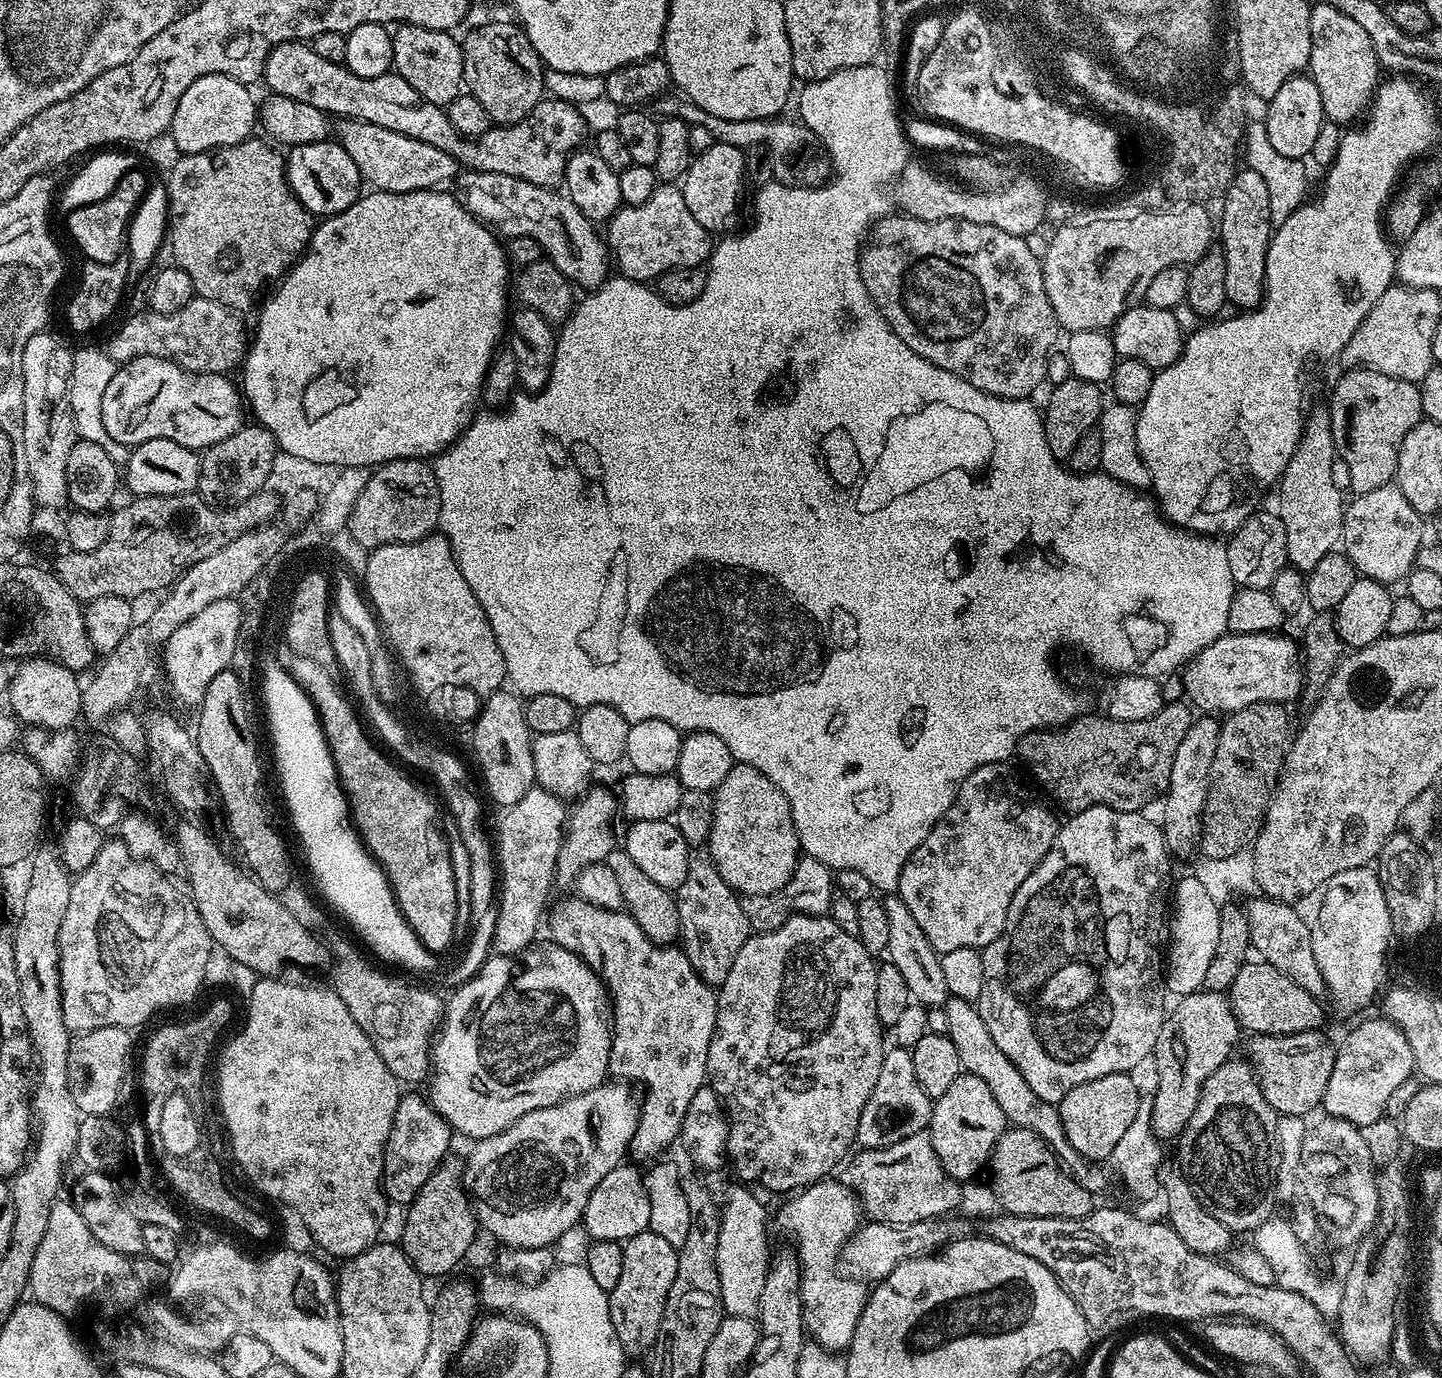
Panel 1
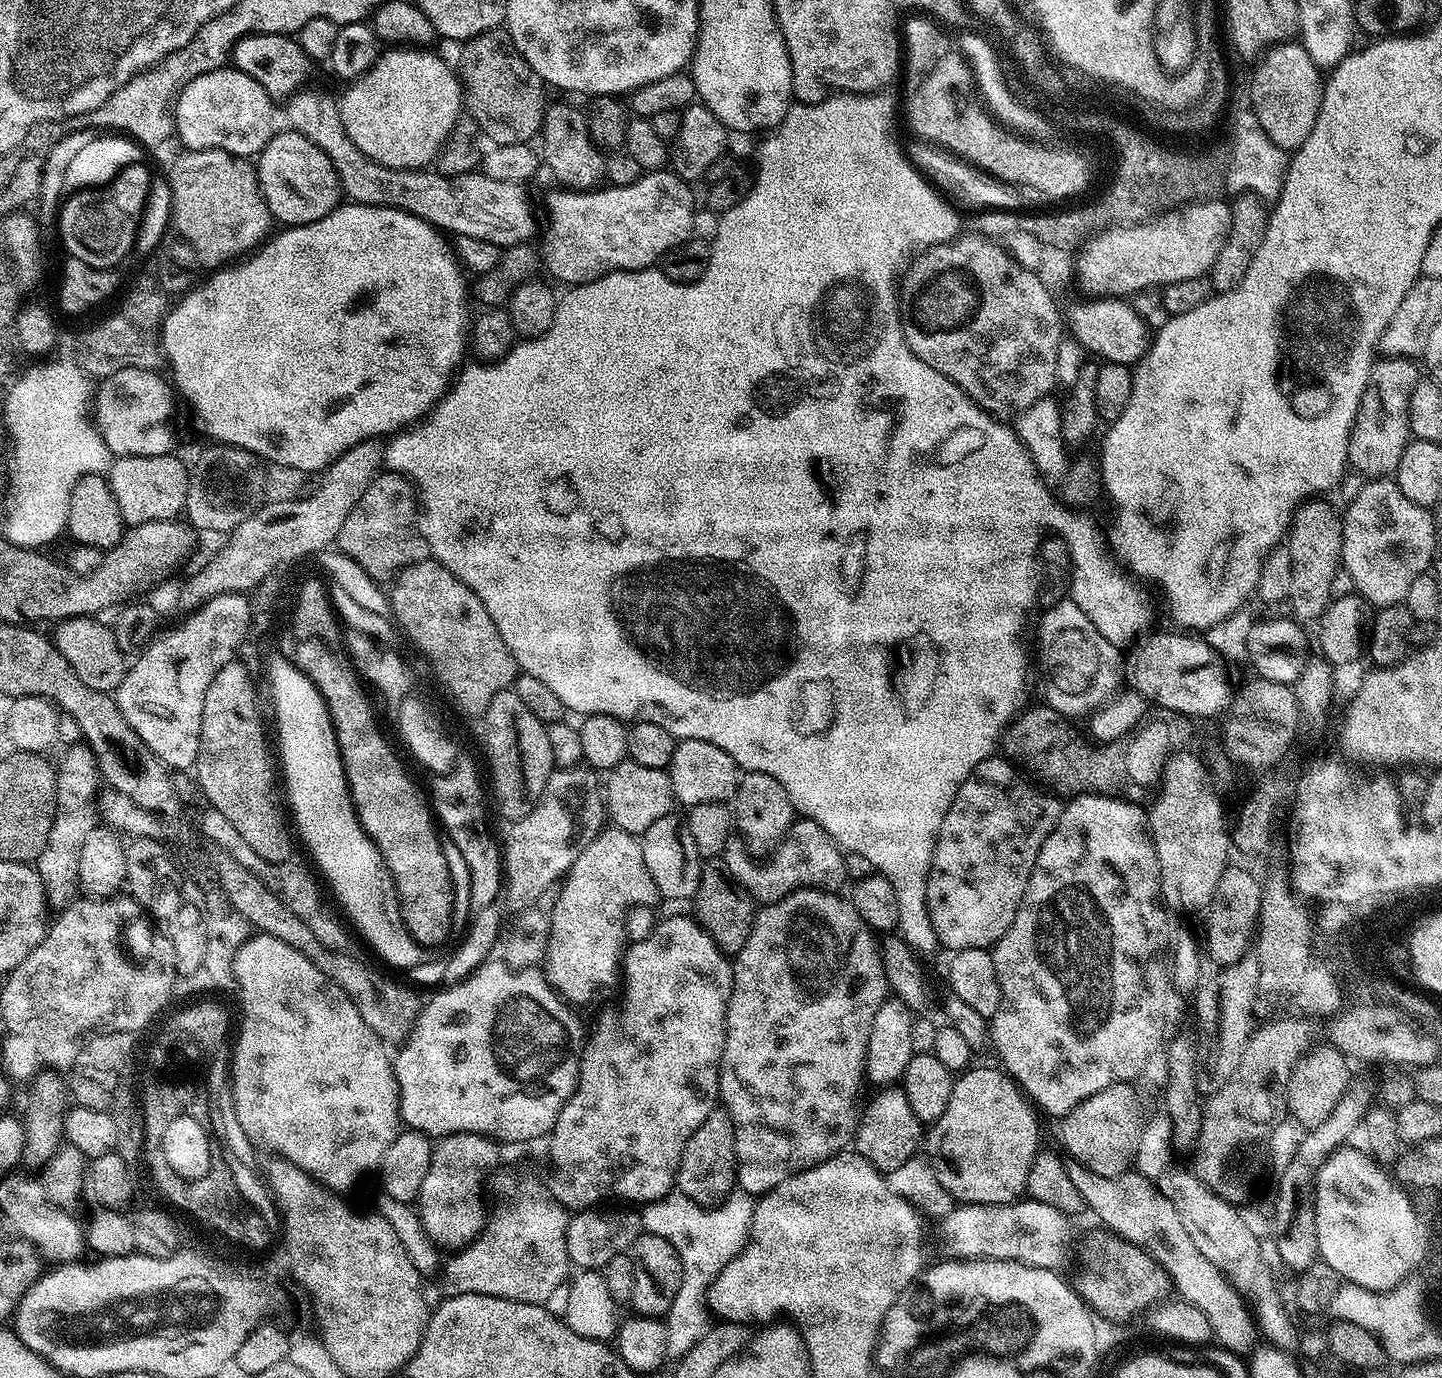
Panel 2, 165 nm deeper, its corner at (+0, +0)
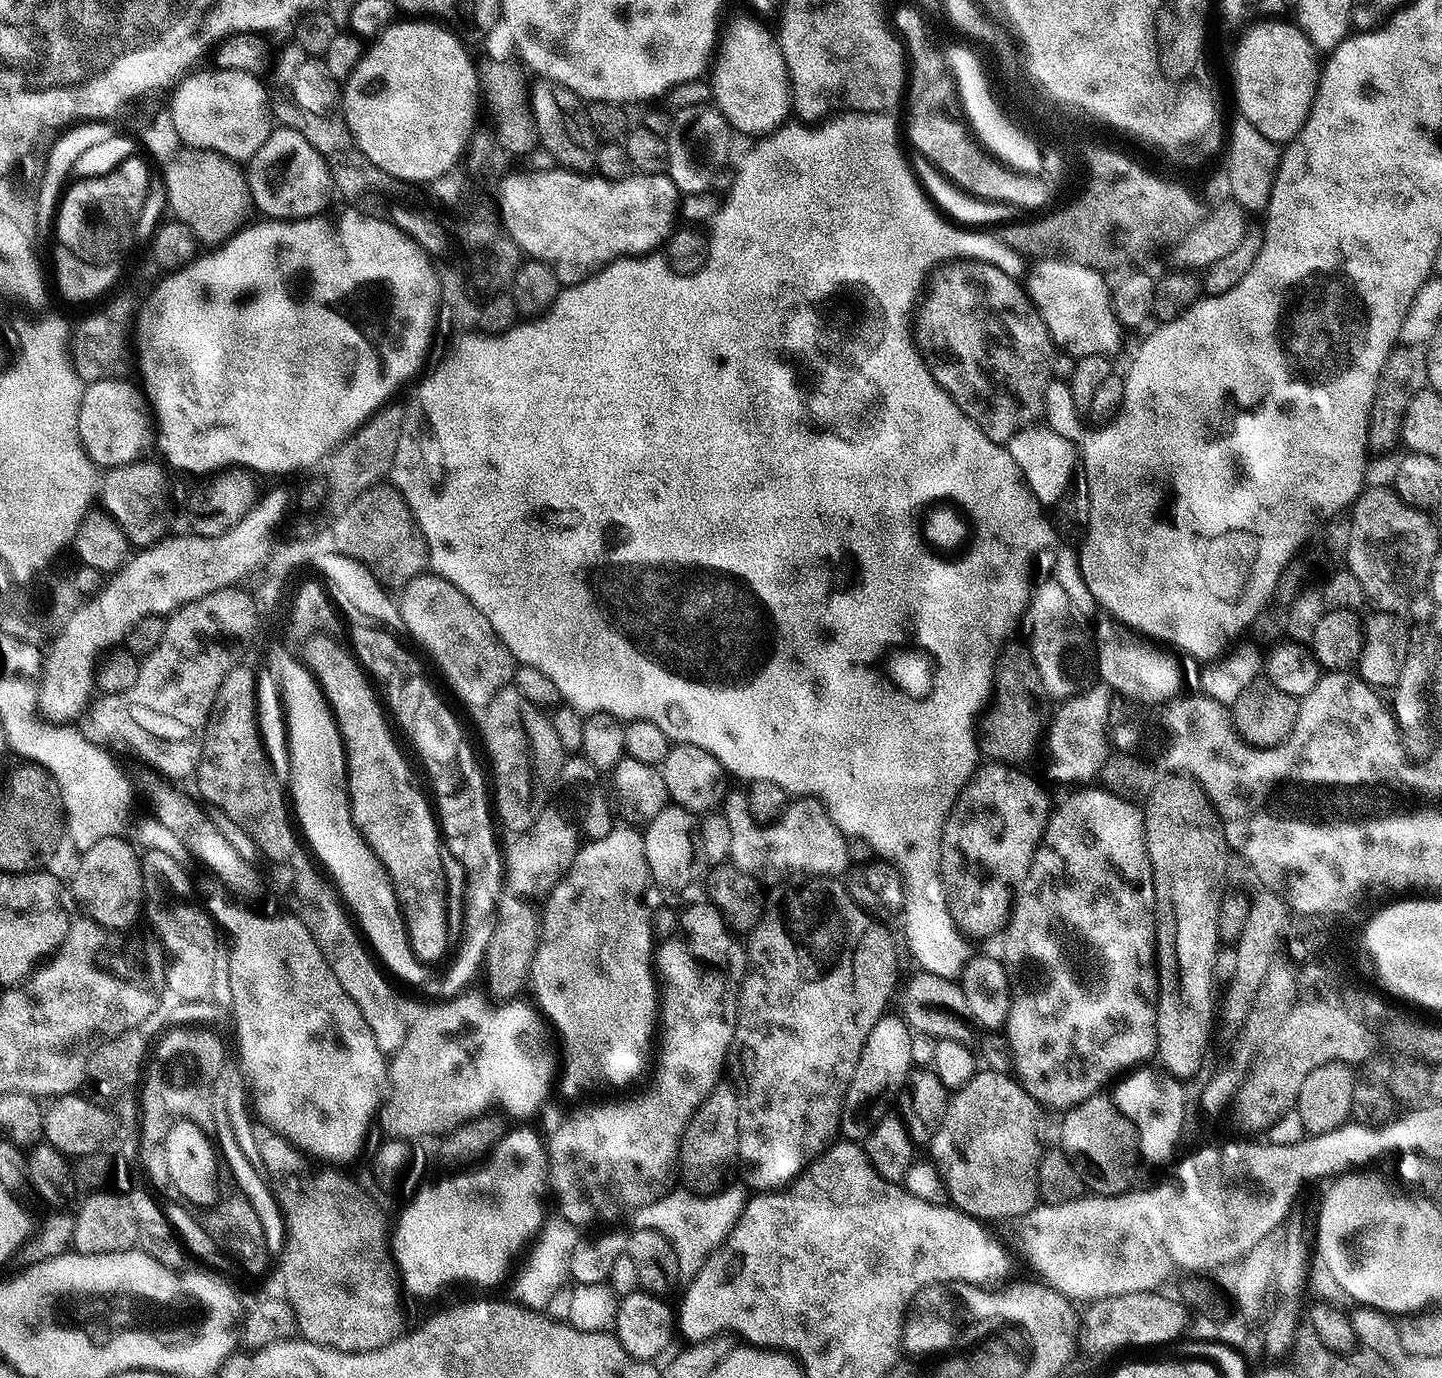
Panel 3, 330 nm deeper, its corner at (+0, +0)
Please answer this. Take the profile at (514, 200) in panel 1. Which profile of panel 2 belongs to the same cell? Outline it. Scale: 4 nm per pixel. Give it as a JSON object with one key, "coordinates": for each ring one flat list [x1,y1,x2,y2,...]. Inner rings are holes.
{"coordinates":[[308,91,297,92,283,105,287,127,314,142,314,146,330,158,343,195,349,201,409,212,453,237,482,238,501,246,522,244,533,239,536,216,532,213,532,200,523,183,494,181,479,170,461,176,444,176,435,170,382,166,350,142,342,126,337,101,322,92]]}

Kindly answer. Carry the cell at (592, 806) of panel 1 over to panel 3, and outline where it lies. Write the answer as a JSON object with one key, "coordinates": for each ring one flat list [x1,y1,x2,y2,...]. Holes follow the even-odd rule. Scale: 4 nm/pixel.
{"coordinates":[[515,894,501,895,496,902,496,925,494,932,490,937,490,944,486,946,484,954,484,962,482,967,482,980,488,983,488,992,493,996,493,1001,507,1002,517,999,521,995,520,992,525,991,526,985,530,980,532,971,532,959,536,953,536,943,540,940,540,916,532,908,520,908,522,904,521,897]]}

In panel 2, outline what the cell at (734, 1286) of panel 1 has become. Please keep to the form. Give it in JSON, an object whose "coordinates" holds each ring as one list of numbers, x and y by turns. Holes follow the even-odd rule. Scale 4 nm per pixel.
{"coordinates":[[741,1188,733,1189,727,1199,708,1209,678,1190,668,1192,663,1198,643,1207,643,1229,651,1236,666,1239,666,1242,674,1246,682,1263,682,1282,664,1318,669,1349,687,1351,708,1333,709,1321,706,1322,704,1313,694,1312,694,1307,707,1295,711,1281,748,1244,754,1208,755,1199]]}

